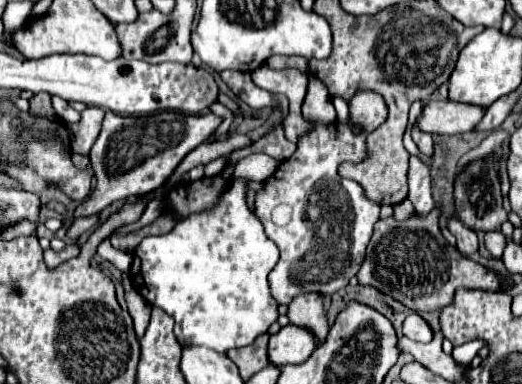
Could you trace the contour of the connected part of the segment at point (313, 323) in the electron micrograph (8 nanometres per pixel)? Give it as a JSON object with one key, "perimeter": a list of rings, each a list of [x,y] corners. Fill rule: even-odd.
{"perimeter":[[[302,293],[296,295],[288,305],[288,319],[290,325],[306,327],[318,345],[322,345],[328,337],[330,323],[328,323],[328,311],[324,307],[324,295],[322,293]]]}

